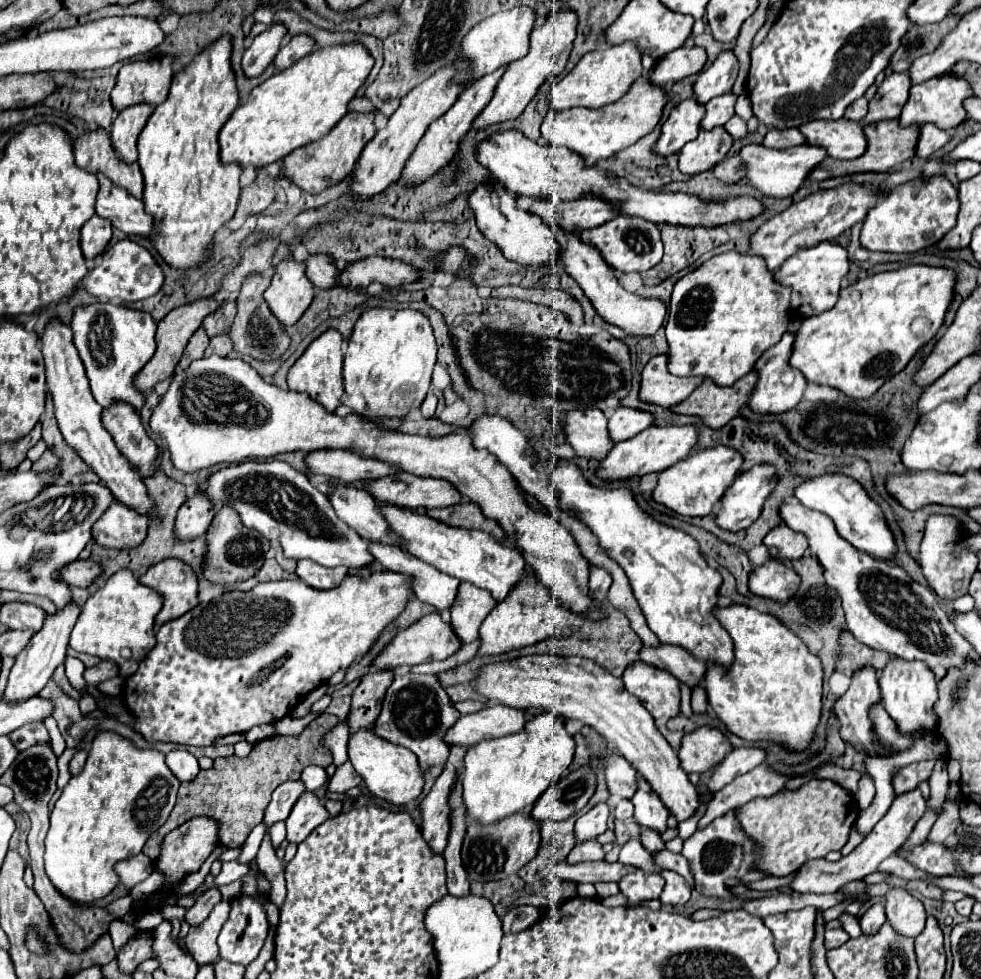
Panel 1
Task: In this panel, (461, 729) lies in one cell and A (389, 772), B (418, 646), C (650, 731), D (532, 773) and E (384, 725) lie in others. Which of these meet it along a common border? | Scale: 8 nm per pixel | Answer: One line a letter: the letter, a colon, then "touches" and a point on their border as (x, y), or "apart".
A: apart
B: apart
C: touches (507, 706)
D: touches (498, 736)
E: touches (447, 730)

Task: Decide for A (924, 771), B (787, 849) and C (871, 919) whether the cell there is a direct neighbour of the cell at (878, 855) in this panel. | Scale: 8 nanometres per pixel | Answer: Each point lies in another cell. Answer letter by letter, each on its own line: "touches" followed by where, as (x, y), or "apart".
A: touches (906, 791)
B: touches (809, 860)
C: apart

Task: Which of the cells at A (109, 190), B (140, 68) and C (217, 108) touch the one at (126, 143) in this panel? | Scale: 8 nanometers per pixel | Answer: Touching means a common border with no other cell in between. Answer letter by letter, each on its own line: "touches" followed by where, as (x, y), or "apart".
A: apart
B: touches (138, 103)
C: touches (140, 133)

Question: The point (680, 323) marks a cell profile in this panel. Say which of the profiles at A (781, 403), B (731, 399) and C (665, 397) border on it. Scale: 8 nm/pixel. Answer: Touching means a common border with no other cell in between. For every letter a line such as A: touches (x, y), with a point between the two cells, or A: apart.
A: touches (766, 350)
B: touches (724, 385)
C: touches (678, 375)

